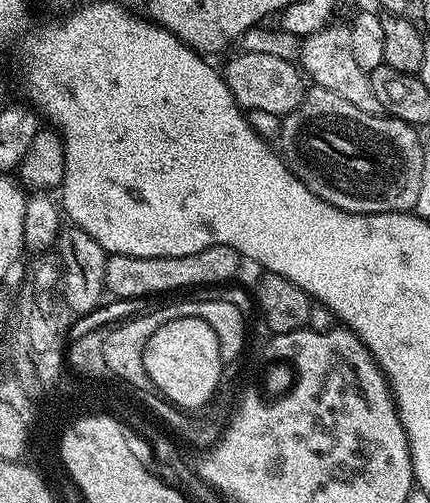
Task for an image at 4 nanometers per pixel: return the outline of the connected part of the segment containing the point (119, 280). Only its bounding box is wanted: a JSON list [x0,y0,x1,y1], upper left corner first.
[106,246,244,300]

